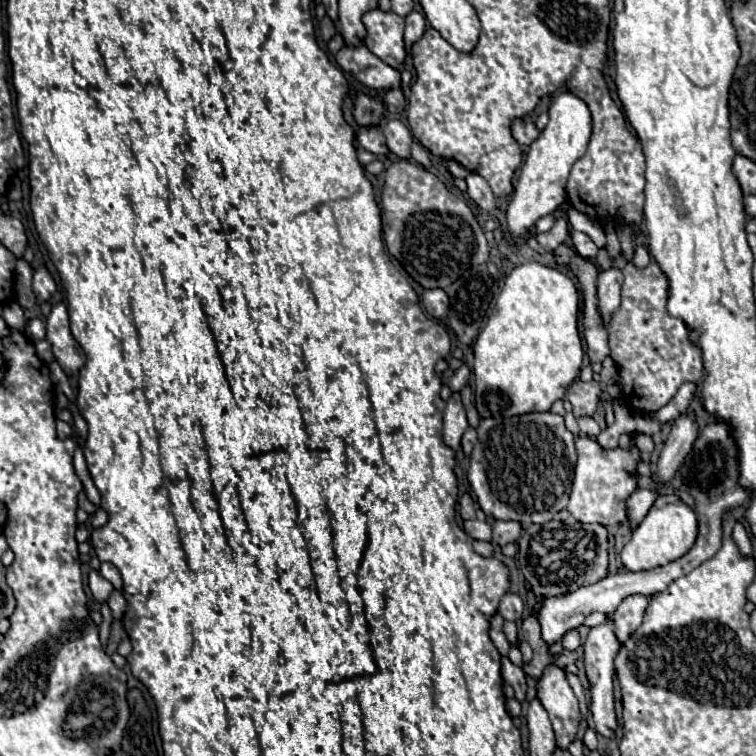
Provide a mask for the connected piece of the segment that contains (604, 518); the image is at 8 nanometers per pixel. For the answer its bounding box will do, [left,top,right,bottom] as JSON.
[567,435,641,525]

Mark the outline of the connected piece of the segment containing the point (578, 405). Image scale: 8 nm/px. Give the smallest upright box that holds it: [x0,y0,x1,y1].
[569,381,599,415]

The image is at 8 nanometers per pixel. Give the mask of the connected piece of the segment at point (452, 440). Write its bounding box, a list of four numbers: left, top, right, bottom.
[443,393,467,451]

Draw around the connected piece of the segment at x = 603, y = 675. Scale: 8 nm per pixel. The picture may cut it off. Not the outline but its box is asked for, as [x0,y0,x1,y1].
[585,619,621,739]

